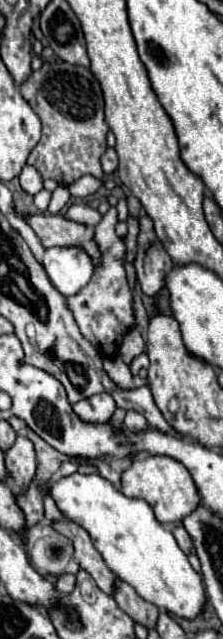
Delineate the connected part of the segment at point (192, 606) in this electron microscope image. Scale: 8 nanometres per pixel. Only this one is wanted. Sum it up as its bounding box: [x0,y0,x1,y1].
[49,472,207,620]

